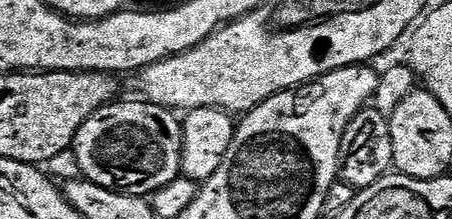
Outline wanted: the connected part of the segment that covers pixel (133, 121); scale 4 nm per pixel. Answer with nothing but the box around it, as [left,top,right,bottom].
[72,100,182,196]

